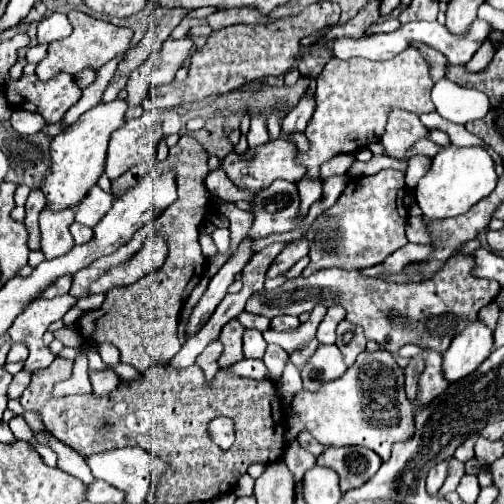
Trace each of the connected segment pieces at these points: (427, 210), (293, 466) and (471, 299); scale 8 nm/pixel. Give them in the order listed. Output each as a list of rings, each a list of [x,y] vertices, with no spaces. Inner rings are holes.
[[[448,146],[442,148],[436,158],[432,158],[430,170],[420,178],[416,186],[416,202],[428,220],[456,218],[460,214],[466,214],[482,198],[490,196],[490,192],[496,188],[496,180],[498,176],[494,172],[494,160],[484,148]]]
[[[292,442],[292,446],[284,454],[284,460],[286,460],[286,466],[290,468],[290,472],[294,474],[296,484],[302,480],[304,472],[310,470],[316,462],[316,458],[310,452],[306,452],[298,442]]]
[[[458,254],[450,258],[434,274],[434,278],[418,284],[390,284],[380,278],[360,278],[358,272],[320,270],[310,278],[300,276],[294,280],[286,280],[276,290],[262,290],[252,294],[246,302],[246,312],[268,318],[282,314],[300,316],[302,312],[312,312],[316,304],[340,304],[348,312],[348,322],[362,326],[368,340],[378,342],[384,350],[392,354],[396,354],[404,344],[416,344],[420,348],[446,352],[452,338],[478,316],[480,308],[494,301],[501,289],[496,280],[472,276],[472,264],[472,256]]]

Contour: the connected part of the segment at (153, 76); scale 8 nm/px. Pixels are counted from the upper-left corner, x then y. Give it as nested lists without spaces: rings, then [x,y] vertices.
[[[188,36],[184,38],[168,38],[160,52],[150,54],[144,64],[140,64],[136,70],[132,70],[126,90],[128,90],[128,110],[124,114],[124,120],[132,120],[142,116],[142,100],[150,94],[154,86],[166,84],[174,80],[176,70],[182,66],[186,56],[190,54],[192,40]]]

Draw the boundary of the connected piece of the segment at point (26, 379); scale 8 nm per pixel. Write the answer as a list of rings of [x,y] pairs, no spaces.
[[[26,370],[18,372],[18,374],[12,378],[10,386],[8,386],[8,398],[18,398],[20,392],[22,392],[28,384],[30,384],[30,374],[28,374]]]

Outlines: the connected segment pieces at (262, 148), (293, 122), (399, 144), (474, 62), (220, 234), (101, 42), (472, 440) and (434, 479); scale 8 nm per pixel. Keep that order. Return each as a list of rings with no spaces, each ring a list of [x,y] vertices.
[[[274,140],[274,142],[266,142],[260,144],[258,148],[248,148],[244,154],[236,154],[230,152],[224,160],[222,160],[222,170],[226,172],[226,176],[232,180],[234,186],[248,190],[248,192],[260,192],[266,186],[270,186],[274,180],[282,178],[288,182],[298,182],[302,180],[302,172],[304,168],[300,168],[300,164],[296,164],[294,160],[296,156],[296,146],[292,142],[286,140]]]
[[[304,94],[302,100],[288,112],[288,116],[282,120],[282,130],[286,134],[292,134],[296,130],[304,130],[306,124],[310,122],[312,114],[316,110],[316,102],[314,102],[314,94]]]
[[[394,108],[388,112],[386,130],[382,134],[382,144],[386,148],[386,154],[404,160],[406,150],[420,138],[426,138],[428,130],[420,122],[420,118],[414,112],[406,112],[400,108]]]
[[[486,39],[473,58],[466,64],[467,70],[472,73],[482,71],[490,63],[494,54],[494,45],[489,39]]]
[[[224,228],[214,230],[214,232],[212,232],[212,240],[214,240],[214,244],[218,246],[218,252],[224,254],[224,252],[228,250],[228,246],[230,246],[230,230],[224,230]]]
[[[78,10],[68,14],[68,20],[72,24],[72,34],[68,38],[56,40],[50,44],[46,58],[36,66],[36,74],[42,80],[50,80],[52,78],[52,66],[54,66],[54,74],[58,72],[66,72],[66,74],[78,74],[84,68],[92,68],[98,70],[102,64],[106,64],[108,60],[112,60],[116,54],[124,54],[130,48],[130,38],[132,38],[132,30],[130,28],[118,28],[114,24],[96,20],[88,14],[82,14]]]
[[[474,434],[474,436],[469,436],[467,440],[456,449],[454,454],[455,458],[465,463],[468,460],[475,457],[474,446],[476,443],[476,439],[477,439],[476,434]]]
[[[440,462],[440,464],[436,464],[434,468],[430,468],[430,472],[428,472],[428,476],[426,476],[426,492],[428,492],[430,496],[436,496],[436,494],[438,494],[440,486],[442,486],[444,480],[446,480],[446,472],[448,472],[448,462]]]

